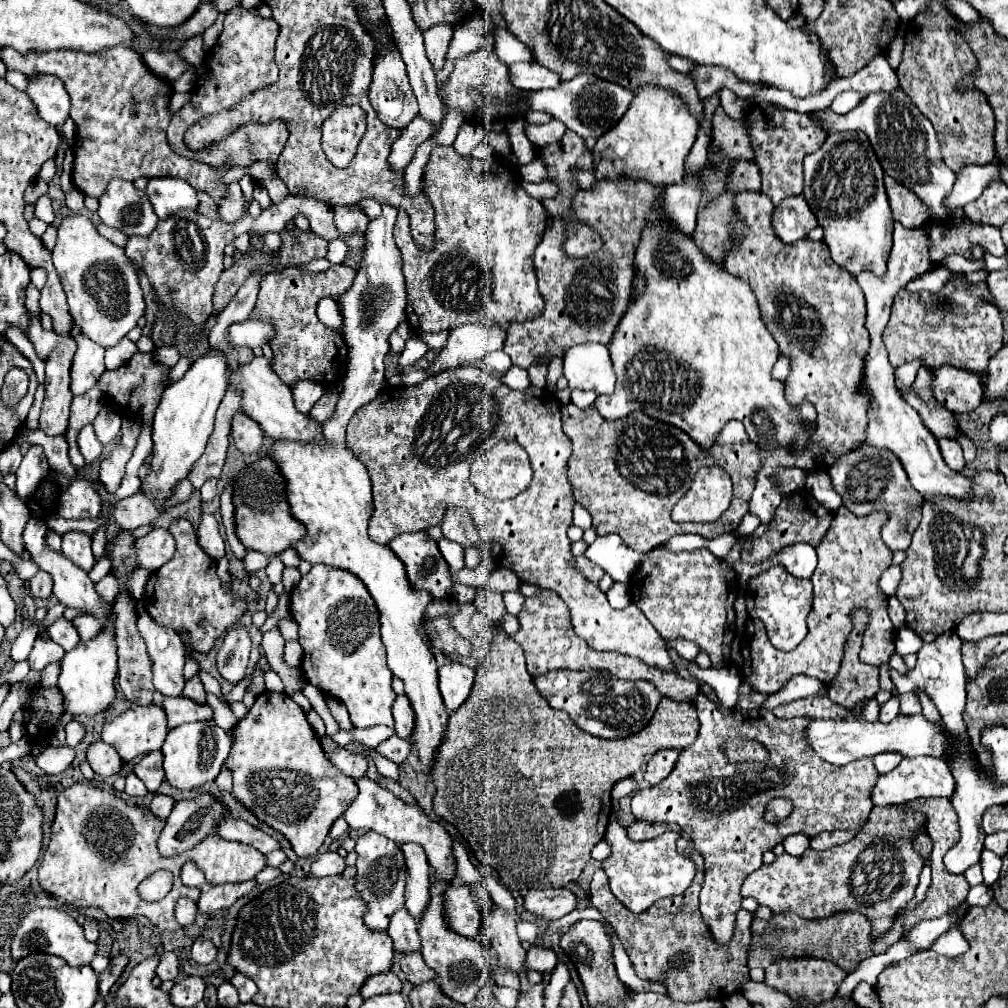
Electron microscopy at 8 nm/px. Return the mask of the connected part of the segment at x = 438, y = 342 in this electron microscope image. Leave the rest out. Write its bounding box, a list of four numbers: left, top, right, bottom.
[419,330,449,350]

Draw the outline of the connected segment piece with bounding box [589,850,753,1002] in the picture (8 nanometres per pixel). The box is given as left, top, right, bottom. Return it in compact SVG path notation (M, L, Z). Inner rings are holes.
M691 850L691 858L697 866L697 874L691 882L691 886L671 898L663 898L657 904L653 904L647 912L635 914L627 910L611 892L607 884L607 876L603 870L597 870L591 880L591 906L597 908L605 920L615 928L619 940L623 942L637 976L643 980L649 980L651 976L665 974L665 986L669 990L669 996L681 1002L697 1002L703 998L715 998L715 1000L727 1000L733 992L739 992L741 986L749 980L749 968L747 968L747 948L751 940L751 914L745 910L737 912L735 918L735 930L733 938L727 944L717 944L707 930L703 916L699 912L699 890L703 886L703 860L695 850ZM677 952L689 954L689 966L685 970L671 970L669 960Z

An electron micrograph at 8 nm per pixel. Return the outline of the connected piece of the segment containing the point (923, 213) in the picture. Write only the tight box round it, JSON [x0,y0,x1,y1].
[885,176,929,228]

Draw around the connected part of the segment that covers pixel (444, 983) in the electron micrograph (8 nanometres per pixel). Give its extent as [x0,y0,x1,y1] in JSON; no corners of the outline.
[419,894,491,1004]

